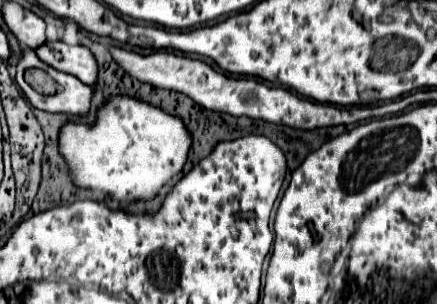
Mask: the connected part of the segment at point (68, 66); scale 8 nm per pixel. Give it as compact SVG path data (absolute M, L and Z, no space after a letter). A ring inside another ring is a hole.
M54 43L54 51L60 51L60 57L62 59L56 59L52 57L50 61L44 61L48 63L50 67L56 67L56 71L64 71L64 73L70 73L74 77L78 77L82 83L88 83L88 85L96 85L96 59L92 57L90 49L82 47L82 45L66 45L66 43Z

